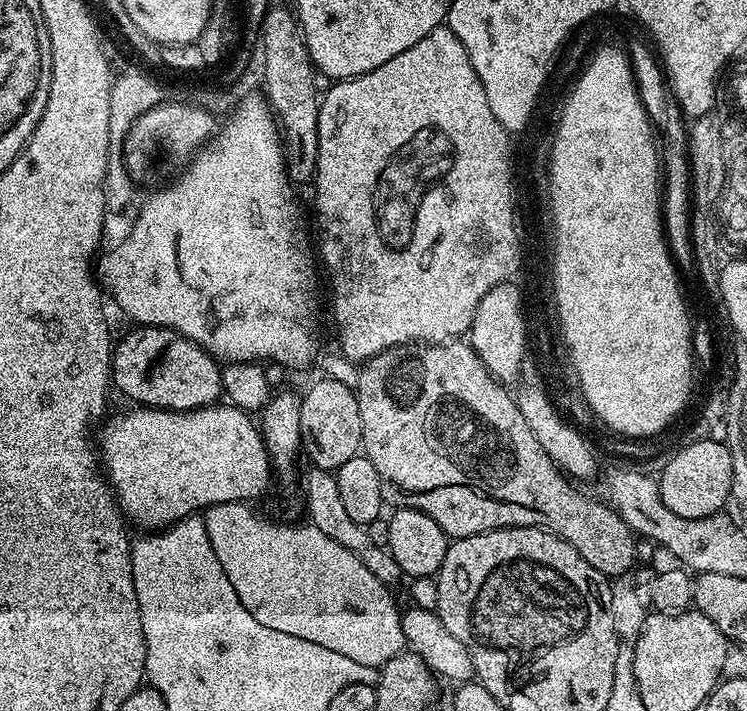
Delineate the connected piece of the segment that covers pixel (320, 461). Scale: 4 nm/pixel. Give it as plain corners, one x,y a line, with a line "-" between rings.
319,378
300,396
300,442
303,455
309,456
311,467
335,473
336,469
350,462
350,458
361,455
364,443
362,414
358,411
358,398
350,386
331,378

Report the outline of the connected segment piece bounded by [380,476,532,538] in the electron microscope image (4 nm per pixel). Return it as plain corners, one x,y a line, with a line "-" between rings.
381,476
380,485
385,505
393,509
413,508
434,518
434,522
438,522
438,526
449,538
476,536
480,532
492,532
496,528
532,528
532,504
520,504
520,502
502,498
496,492
488,492
488,498
486,496
480,498
476,496
476,492
472,492
472,484
470,484
470,490
460,488
460,486
468,486
468,482
448,482
432,488
416,488
416,486
408,488
396,480

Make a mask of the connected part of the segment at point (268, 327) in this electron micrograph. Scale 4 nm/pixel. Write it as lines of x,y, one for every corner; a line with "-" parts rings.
249,98
241,101
223,121
218,135
204,145
186,167
169,183
169,188
161,187
140,208
136,221
132,224
132,233
128,240
121,242
117,248
112,248
108,256
101,255
100,268
98,264
98,280
105,289
112,291
116,304
140,326
155,326
169,328
187,340
193,340
198,347
205,348
217,361
229,364
251,362
267,362
277,360
280,364
300,364
312,356
316,348
316,319
320,316
320,304
316,299
320,296
320,280
316,277
318,260
314,255
314,244
308,241
308,228
304,225
304,212
296,201
294,185
288,179
288,170
284,167
284,145
278,131
278,125
272,115
271,108
260,98

